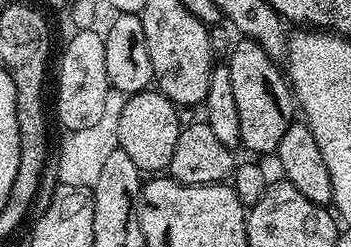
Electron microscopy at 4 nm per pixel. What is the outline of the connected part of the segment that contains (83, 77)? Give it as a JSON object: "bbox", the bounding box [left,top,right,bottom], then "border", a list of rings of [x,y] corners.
{"bbox":[57,31,110,130],"border":[[[74,31],[68,37],[63,58],[59,62],[57,80],[57,120],[65,130],[86,130],[99,122],[110,103],[107,94],[110,90],[107,78],[107,58],[105,40],[91,31]]]}

